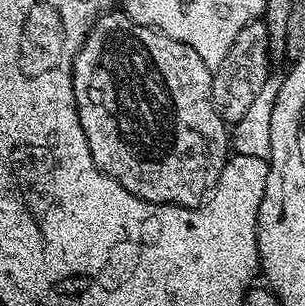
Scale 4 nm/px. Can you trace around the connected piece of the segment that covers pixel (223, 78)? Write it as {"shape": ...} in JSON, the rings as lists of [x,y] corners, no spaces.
{"shape":[[[262,19],[250,21],[245,27],[241,27],[241,31],[237,31],[237,39],[233,39],[229,55],[225,55],[225,59],[211,74],[211,102],[221,120],[234,123],[241,119],[252,106],[253,99],[264,86],[272,69],[265,23]]]}

